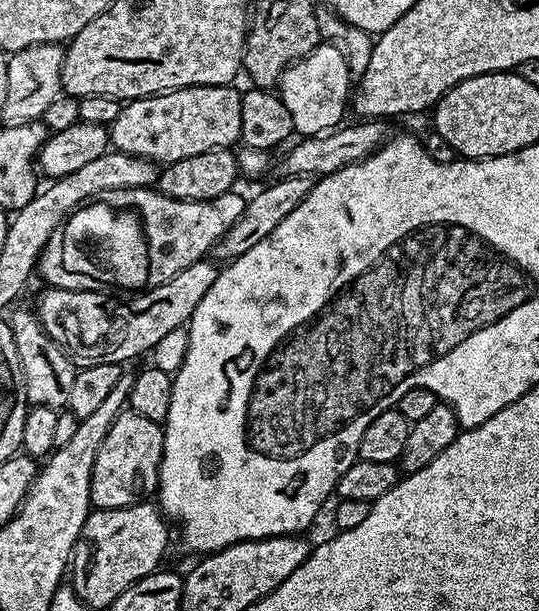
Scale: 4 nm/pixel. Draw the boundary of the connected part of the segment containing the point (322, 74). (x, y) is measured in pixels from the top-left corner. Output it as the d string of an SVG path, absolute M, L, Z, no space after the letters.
M321 43L314 51L310 51L310 55L295 61L280 76L278 92L282 103L286 103L290 110L290 119L294 119L295 132L300 137L318 137L337 128L345 120L344 108L347 105L349 108L353 85L354 78L348 70L343 51L338 46Z

